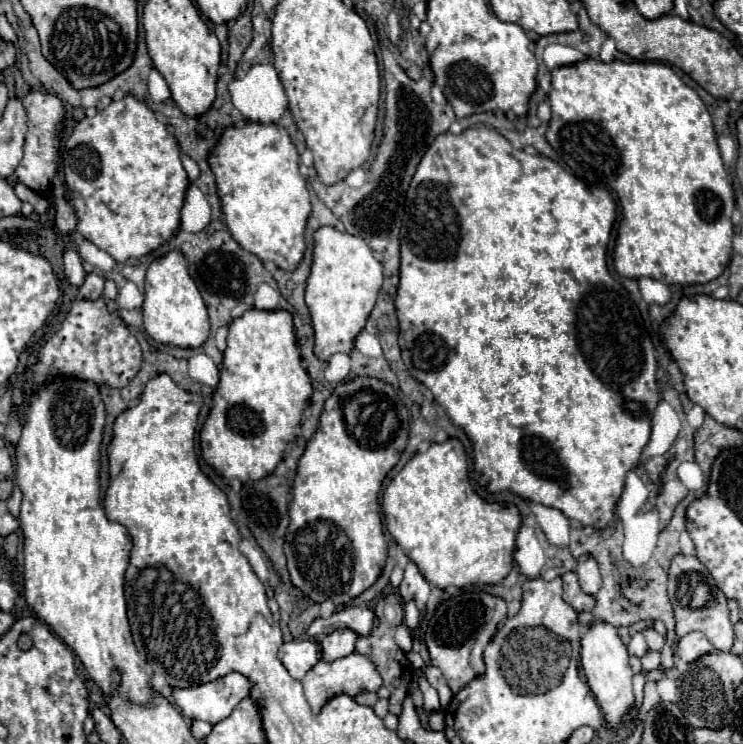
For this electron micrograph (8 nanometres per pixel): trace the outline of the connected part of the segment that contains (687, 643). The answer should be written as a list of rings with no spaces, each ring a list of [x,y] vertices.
[[[688,632],[678,642],[678,656],[684,662],[694,662],[698,656],[710,650],[712,650],[712,644],[706,640],[706,636],[702,636],[702,632]]]

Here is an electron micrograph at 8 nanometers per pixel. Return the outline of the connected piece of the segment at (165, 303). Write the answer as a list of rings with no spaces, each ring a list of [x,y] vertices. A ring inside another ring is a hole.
[[[170,250],[168,254],[154,258],[150,262],[146,270],[146,282],[144,282],[142,318],[148,336],[160,344],[198,348],[208,338],[210,334],[208,312],[194,280],[188,276],[186,258],[180,250]]]

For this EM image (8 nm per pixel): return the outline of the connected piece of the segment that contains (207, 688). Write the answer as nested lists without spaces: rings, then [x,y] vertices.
[[[228,674],[194,688],[172,688],[180,712],[188,718],[216,724],[230,716],[234,706],[250,694],[250,682],[242,674]]]

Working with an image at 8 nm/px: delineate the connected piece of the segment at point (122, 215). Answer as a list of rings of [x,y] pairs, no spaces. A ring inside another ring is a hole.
[[[126,94],[120,100],[112,100],[94,116],[84,116],[66,138],[60,156],[66,166],[66,196],[78,218],[76,230],[100,250],[108,252],[116,262],[146,256],[180,226],[180,210],[190,180],[182,168],[176,138],[166,130],[166,124],[134,96]]]

